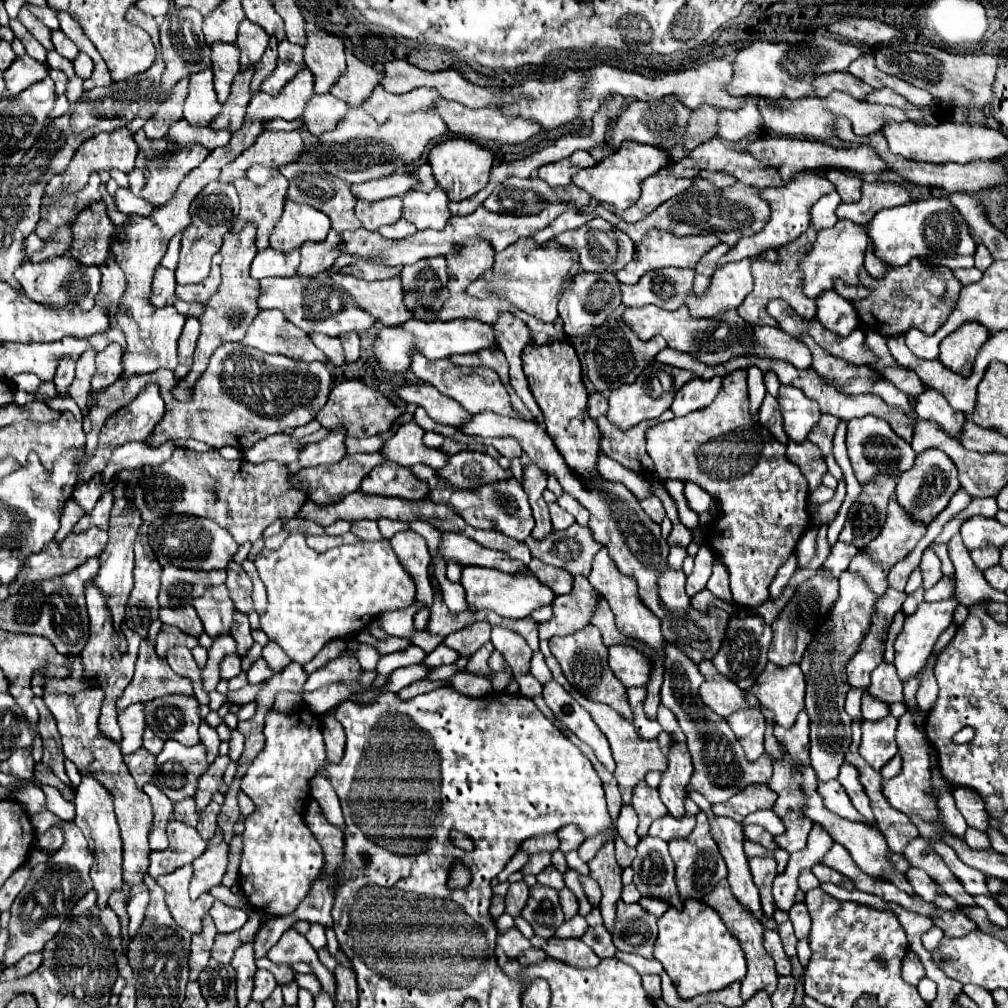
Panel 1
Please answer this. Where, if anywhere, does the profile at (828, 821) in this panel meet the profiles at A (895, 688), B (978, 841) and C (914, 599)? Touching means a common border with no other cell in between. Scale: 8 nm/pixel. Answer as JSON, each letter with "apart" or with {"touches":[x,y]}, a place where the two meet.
{"A":"apart","B":"apart","C":"apart"}

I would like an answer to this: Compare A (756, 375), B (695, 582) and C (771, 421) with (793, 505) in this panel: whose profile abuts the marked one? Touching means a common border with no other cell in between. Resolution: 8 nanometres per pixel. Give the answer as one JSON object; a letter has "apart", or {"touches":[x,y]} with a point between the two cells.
{"A":{"touches":[748,396]},"B":{"touches":[710,549]},"C":{"touches":[770,432]}}

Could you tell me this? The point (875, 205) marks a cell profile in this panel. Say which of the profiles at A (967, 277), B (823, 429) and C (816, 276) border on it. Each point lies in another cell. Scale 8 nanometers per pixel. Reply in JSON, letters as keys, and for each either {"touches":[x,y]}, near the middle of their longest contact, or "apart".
{"A":"apart","B":"apart","C":{"touches":[852,221]}}

